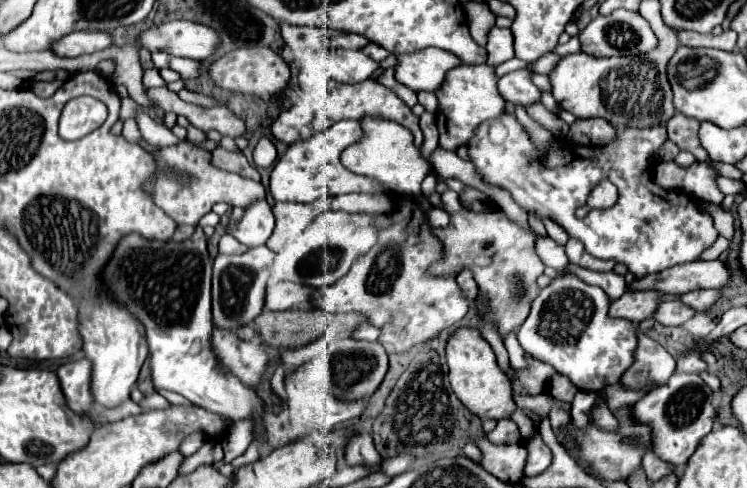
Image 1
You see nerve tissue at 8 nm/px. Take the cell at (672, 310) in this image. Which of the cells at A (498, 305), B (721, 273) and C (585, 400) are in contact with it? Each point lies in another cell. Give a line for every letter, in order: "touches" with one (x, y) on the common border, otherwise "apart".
A: apart
B: touches (671, 296)
C: apart

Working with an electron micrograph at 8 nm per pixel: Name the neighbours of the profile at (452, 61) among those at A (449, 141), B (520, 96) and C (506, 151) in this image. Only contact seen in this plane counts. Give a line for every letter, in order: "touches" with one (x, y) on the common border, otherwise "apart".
A: touches (447, 74)
B: apart
C: apart

